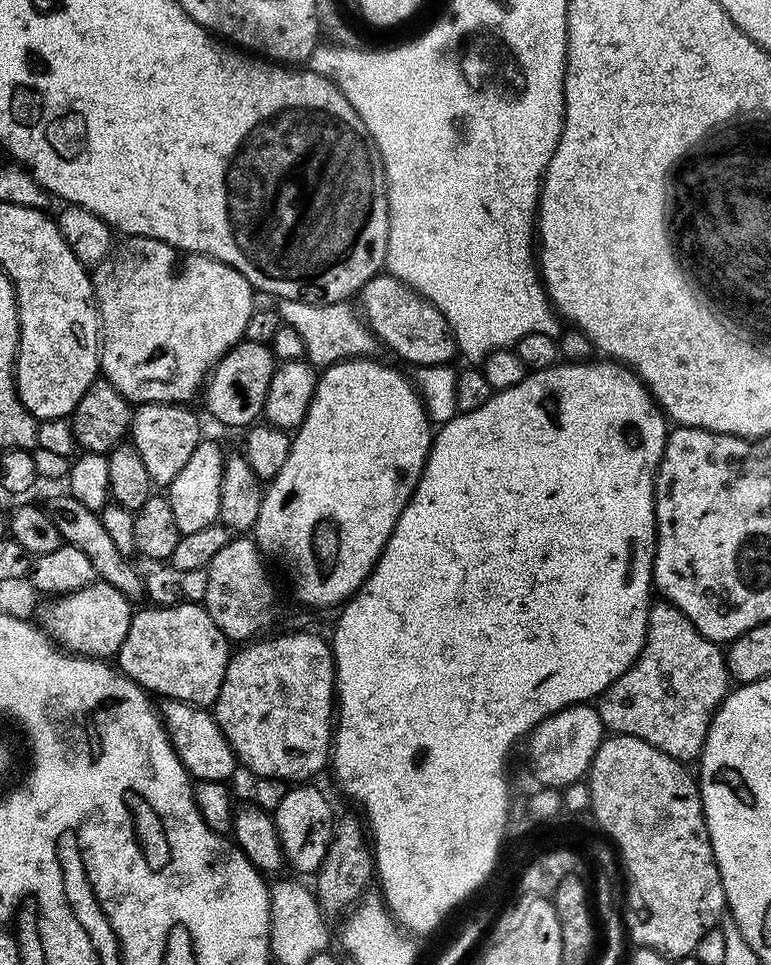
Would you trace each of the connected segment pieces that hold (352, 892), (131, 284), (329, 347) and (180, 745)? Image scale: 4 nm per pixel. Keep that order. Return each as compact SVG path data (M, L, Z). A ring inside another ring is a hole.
M359 815L344 816L335 821L332 826L332 841L326 850L326 858L322 858L320 871L315 873L314 891L325 917L333 918L349 911L350 905L360 896L358 892L371 881L374 876L374 861L370 847L370 836L366 824Z
M134 236L123 241L125 244L118 243L111 249L108 256L105 257L100 264L94 268L94 271L91 273L92 286L96 290L96 305L100 308L100 372L102 373L103 379L109 381L111 385L125 397L125 399L131 402L133 405L142 405L142 404L178 404L183 405L185 402L192 402L190 400L194 399L198 393L205 387L205 383L209 378L209 373L219 362L224 355L230 351L231 348L235 347L236 344L240 343L245 339L246 333L244 331L248 328L248 323L252 320L252 296L254 297L254 289L252 283L243 276L238 274L238 270L234 270L230 265L223 264L221 260L216 260L212 256L201 256L199 254L182 254L179 248L173 248L171 244L162 242L161 240L150 240L146 236Z
M298 300L277 301L280 320L291 326L302 338L305 355L310 364L316 368L325 368L342 359L366 358L373 355L378 348L378 341L367 325L351 310L347 301L331 305L310 304Z
M161 699L158 711L164 721L164 729L168 731L168 740L193 781L231 781L231 776L235 774L236 768L238 769L238 761L226 734L222 734L215 715L209 709L196 708L193 704L177 700Z

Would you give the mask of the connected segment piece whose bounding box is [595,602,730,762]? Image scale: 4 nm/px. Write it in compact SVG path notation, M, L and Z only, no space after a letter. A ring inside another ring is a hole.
M667 602L659 603L653 603L648 609L648 637L644 639L640 656L598 697L595 707L609 733L642 738L642 742L650 742L650 746L670 758L695 761L704 751L712 716L720 706L722 694L730 688L728 657L725 649L703 636L682 610Z

